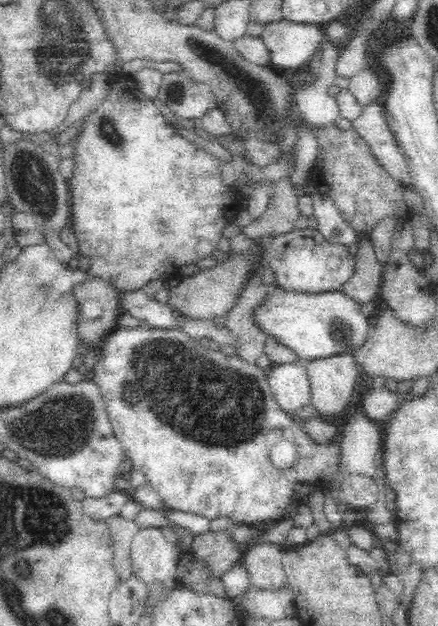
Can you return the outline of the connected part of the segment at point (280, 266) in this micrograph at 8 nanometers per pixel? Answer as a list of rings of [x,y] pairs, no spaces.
[[[294,229],[285,235],[269,239],[265,262],[275,273],[275,282],[285,289],[301,289],[301,291],[334,291],[339,290],[356,273],[357,254],[350,245],[331,241],[318,229]]]

